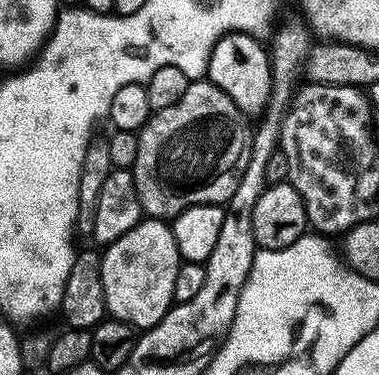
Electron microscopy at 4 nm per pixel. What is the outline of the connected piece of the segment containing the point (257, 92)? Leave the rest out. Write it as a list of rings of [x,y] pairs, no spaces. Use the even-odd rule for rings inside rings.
[[[230,32],[219,38],[210,55],[210,83],[224,90],[224,94],[228,94],[228,98],[236,102],[238,109],[250,118],[265,113],[270,103],[270,93],[273,91],[270,53],[267,45],[262,43],[259,37],[249,36],[247,32]]]

